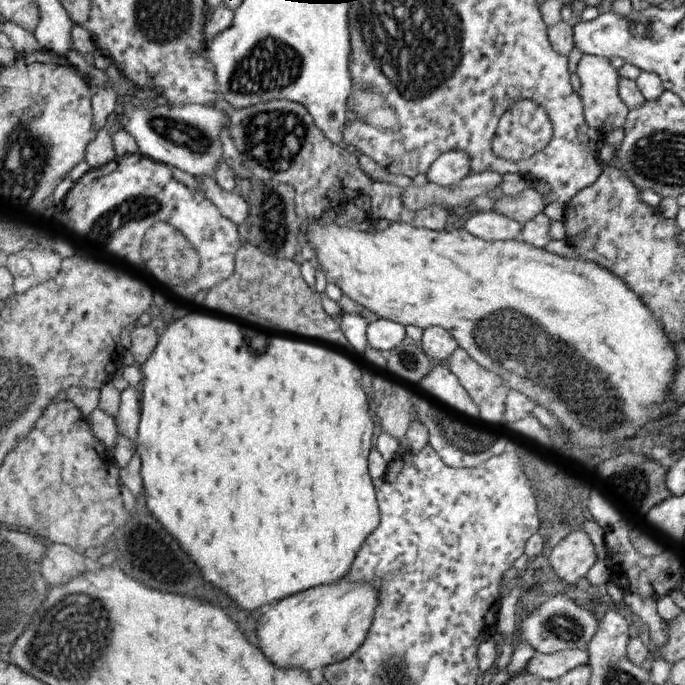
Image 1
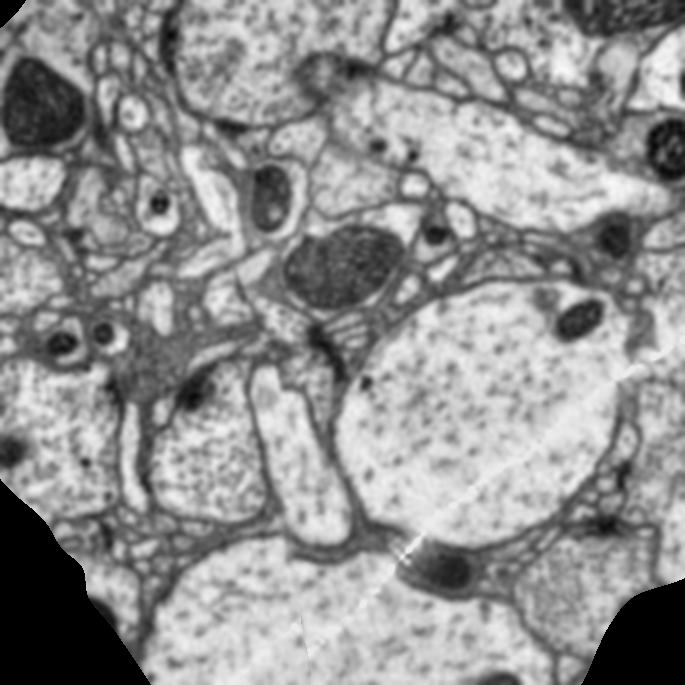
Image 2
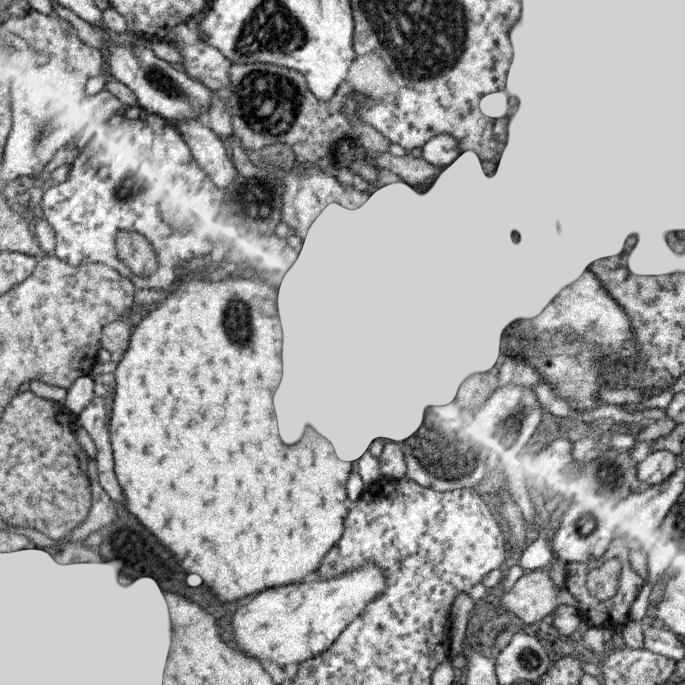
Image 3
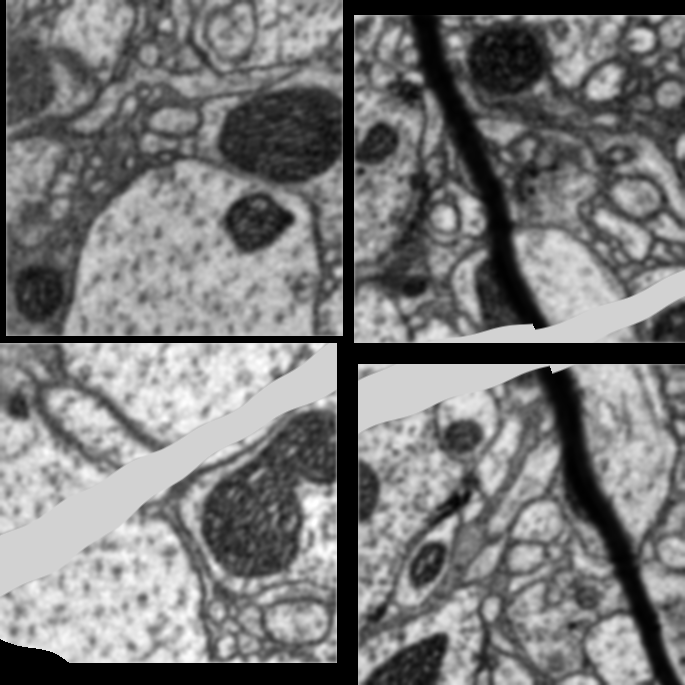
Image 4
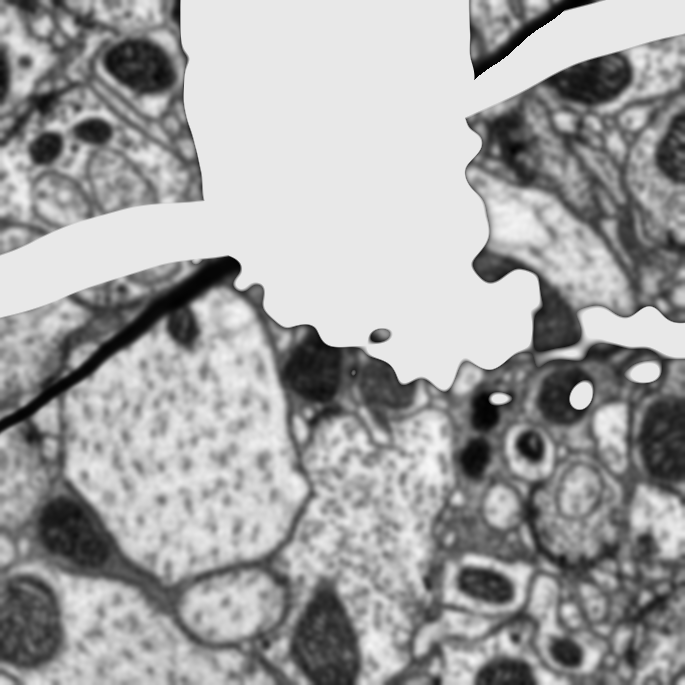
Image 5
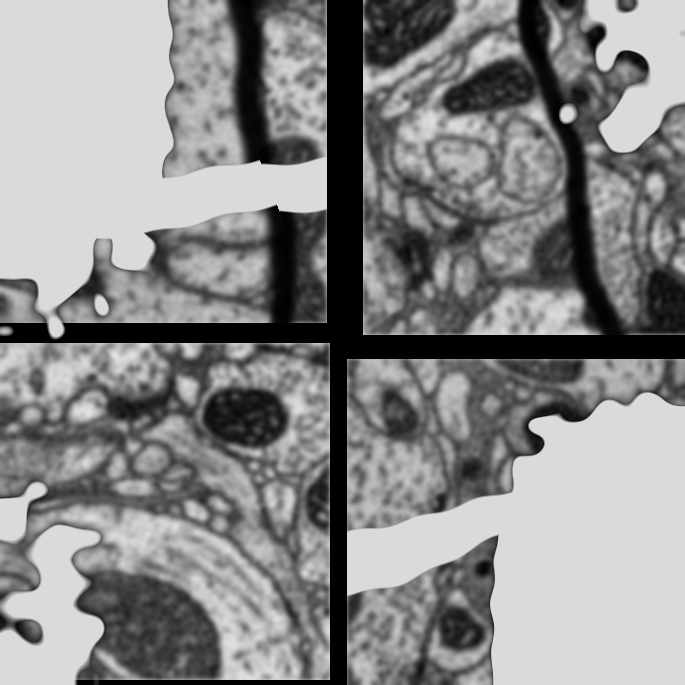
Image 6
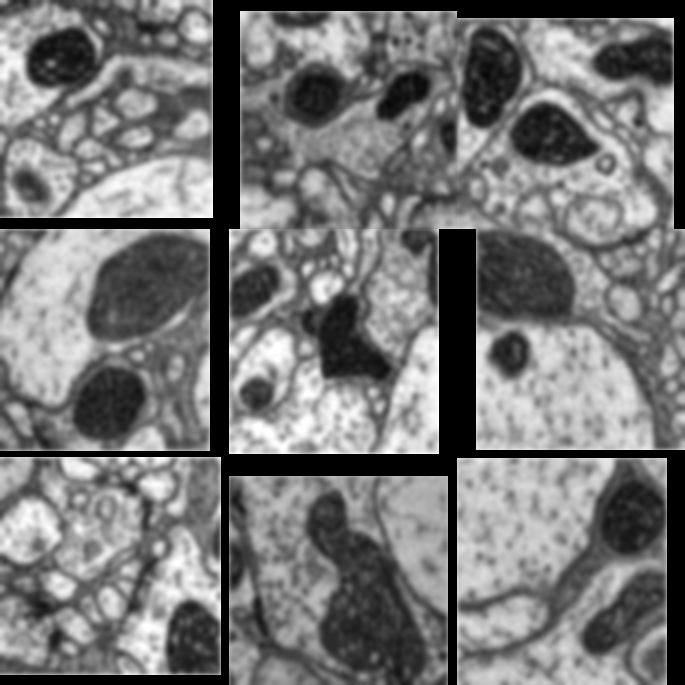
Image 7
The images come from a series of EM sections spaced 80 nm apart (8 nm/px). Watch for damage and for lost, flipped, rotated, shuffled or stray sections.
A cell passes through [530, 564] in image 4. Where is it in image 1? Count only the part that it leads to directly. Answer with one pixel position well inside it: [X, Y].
[574, 556]

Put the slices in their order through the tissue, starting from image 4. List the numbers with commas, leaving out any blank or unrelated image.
4, 7, 6, 5, 1, 3, 2

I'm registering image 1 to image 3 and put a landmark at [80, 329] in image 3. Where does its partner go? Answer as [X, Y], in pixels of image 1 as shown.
[98, 325]

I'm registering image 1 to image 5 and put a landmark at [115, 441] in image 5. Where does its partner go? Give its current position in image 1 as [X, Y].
[191, 471]

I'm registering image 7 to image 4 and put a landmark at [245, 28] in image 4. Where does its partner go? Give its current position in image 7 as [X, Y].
[571, 221]

